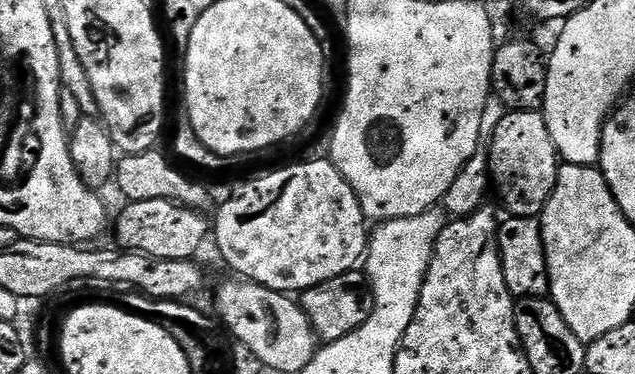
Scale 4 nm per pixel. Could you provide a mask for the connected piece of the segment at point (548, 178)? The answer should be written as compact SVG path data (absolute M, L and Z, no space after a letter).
M508 110L493 136L490 150L490 186L499 194L506 214L530 219L543 214L543 206L557 185L561 166L559 151L549 137L542 111Z

